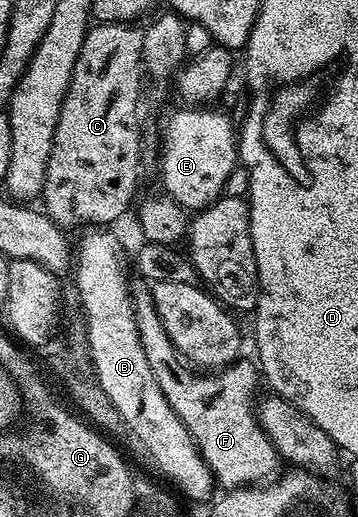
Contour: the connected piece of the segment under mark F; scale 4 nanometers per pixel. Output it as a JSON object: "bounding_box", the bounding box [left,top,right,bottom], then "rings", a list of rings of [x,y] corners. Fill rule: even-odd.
{"bounding_box":[131,280,283,492],"rings":[[[145,280],[134,281],[131,293],[135,324],[139,328],[139,340],[143,344],[143,352],[147,352],[147,364],[151,364],[151,372],[155,372],[155,380],[159,388],[163,396],[167,396],[167,404],[173,409],[175,416],[183,420],[183,424],[197,446],[197,451],[201,453],[207,468],[213,473],[214,483],[222,491],[228,492],[240,490],[243,486],[265,484],[276,479],[279,474],[277,465],[281,466],[283,461],[273,447],[272,440],[265,434],[265,429],[261,427],[261,419],[257,417],[255,409],[255,399],[258,397],[257,378],[259,382],[258,363],[253,360],[250,362],[238,360],[232,366],[224,367],[216,372],[194,372],[177,353],[177,349],[173,347],[167,336],[167,328],[163,328],[163,320],[159,320],[159,312],[153,303],[150,283]]]}

